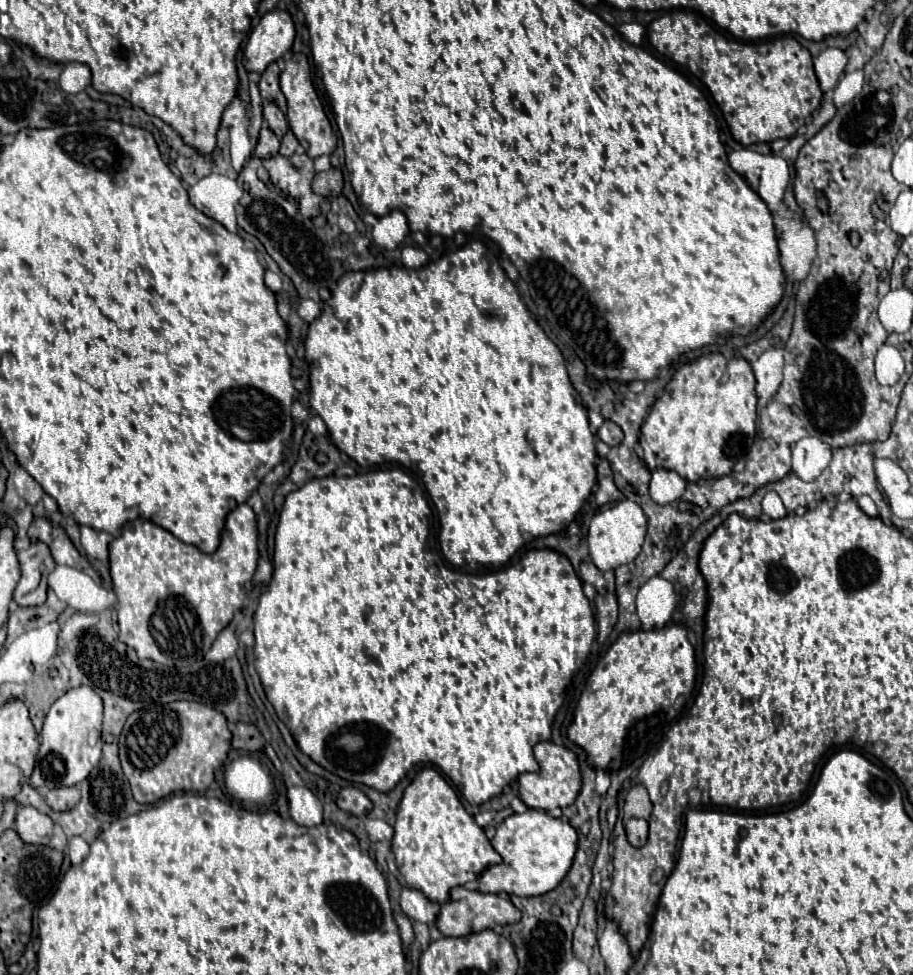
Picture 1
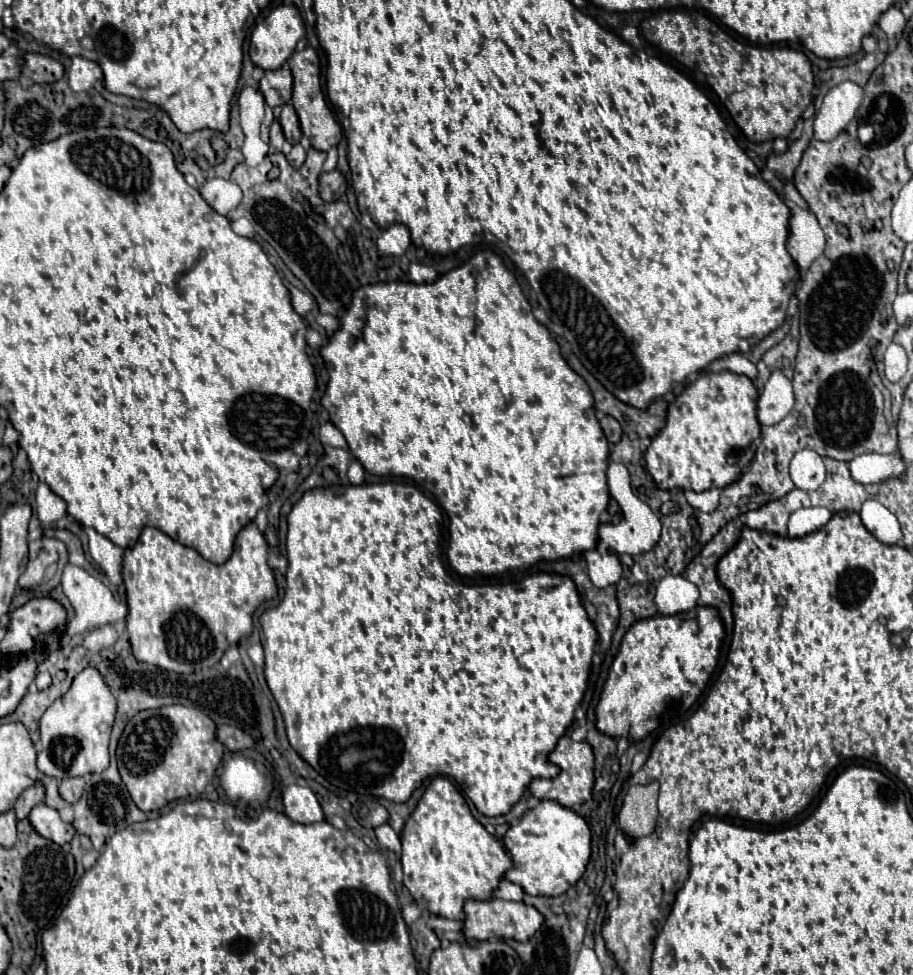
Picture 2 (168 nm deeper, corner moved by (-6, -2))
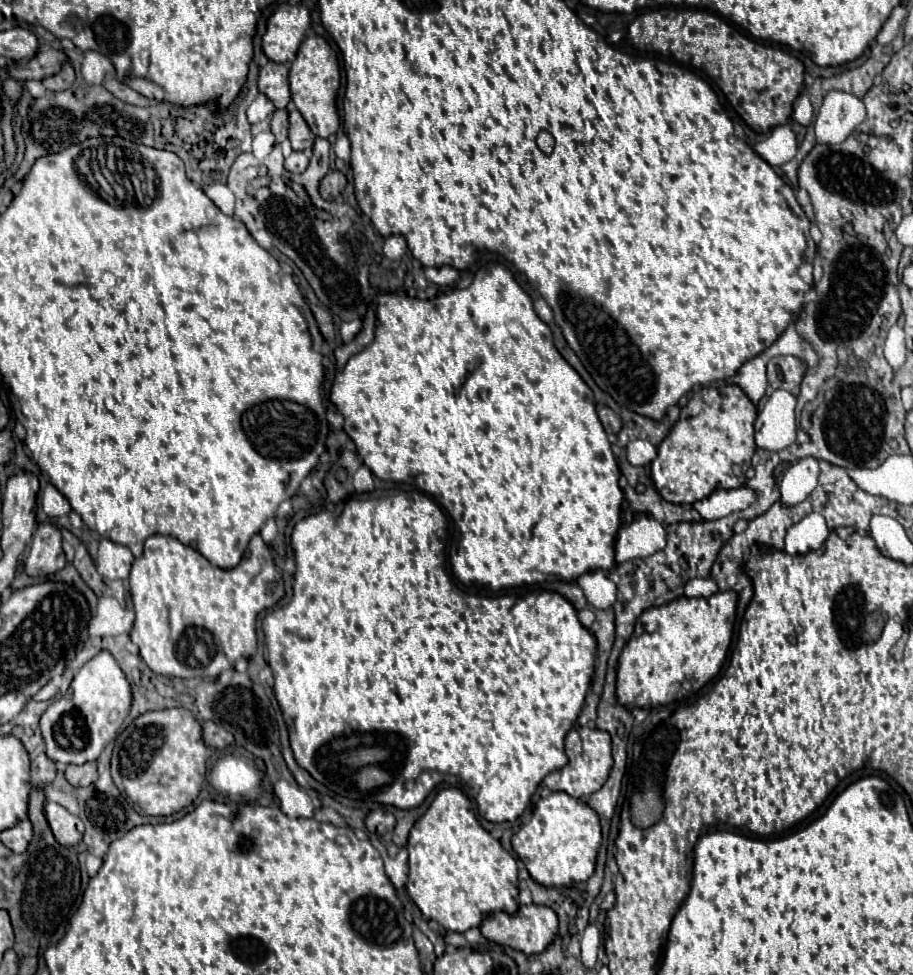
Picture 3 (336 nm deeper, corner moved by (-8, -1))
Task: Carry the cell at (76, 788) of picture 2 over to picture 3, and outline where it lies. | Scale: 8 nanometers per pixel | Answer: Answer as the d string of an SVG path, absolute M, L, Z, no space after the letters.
M84 763L82 767L66 767L64 773L72 787L88 787L98 779L96 763Z

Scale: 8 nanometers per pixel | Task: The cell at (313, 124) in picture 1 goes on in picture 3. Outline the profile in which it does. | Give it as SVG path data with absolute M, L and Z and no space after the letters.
M318 35L304 39L290 67L290 91L296 109L302 113L302 117L306 119L308 127L316 137L330 139L332 135L336 135L340 127L340 119L336 111L338 85L340 85L340 73L338 73L338 59L334 49Z

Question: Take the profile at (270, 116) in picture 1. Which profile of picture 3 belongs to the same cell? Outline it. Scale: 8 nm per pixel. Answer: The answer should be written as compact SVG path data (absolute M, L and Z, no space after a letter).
M290 105L288 107L288 113L290 113L290 133L288 133L288 139L292 143L292 149L294 151L306 151L312 147L316 135L310 131L308 123L304 121L304 117L300 115L300 111Z

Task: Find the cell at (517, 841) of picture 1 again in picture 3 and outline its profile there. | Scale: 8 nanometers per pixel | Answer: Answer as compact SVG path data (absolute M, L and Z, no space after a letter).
M558 791L536 803L532 819L512 837L512 849L538 885L556 889L586 881L594 873L600 841L598 815L588 805Z

